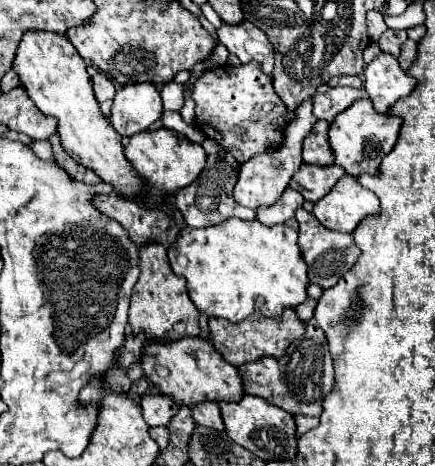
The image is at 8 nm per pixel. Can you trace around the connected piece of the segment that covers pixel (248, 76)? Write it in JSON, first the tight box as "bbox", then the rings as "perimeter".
{"bbox":[191,63,295,163],"perimeter":[[[259,63],[209,69],[193,85],[191,97],[195,101],[197,125],[207,127],[207,137],[219,141],[219,145],[223,145],[239,163],[263,153],[267,143],[283,143],[279,127],[287,127],[295,117],[293,113],[287,113],[283,101],[273,91],[271,77],[261,71]]]}

